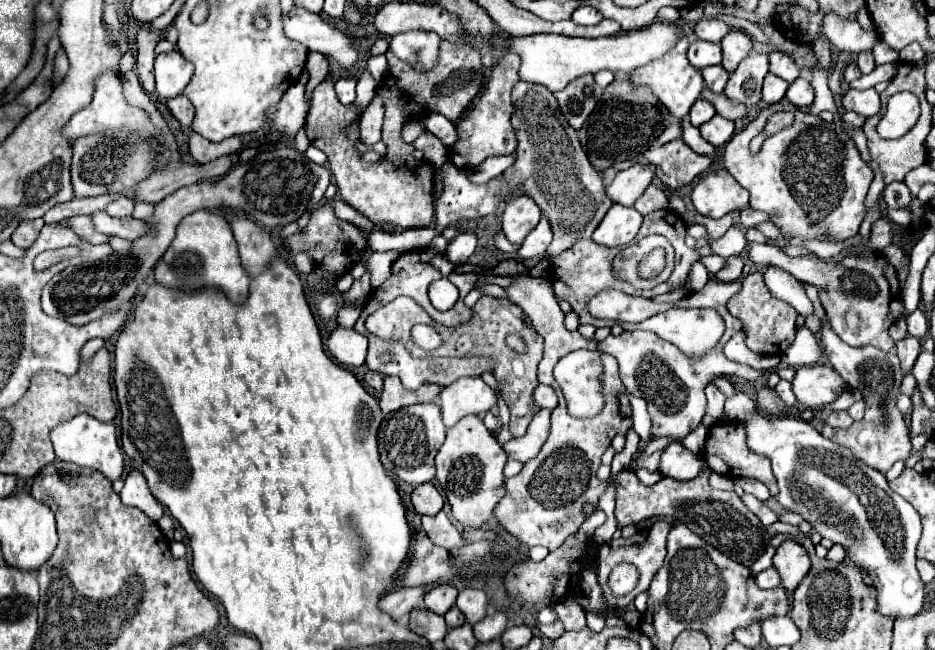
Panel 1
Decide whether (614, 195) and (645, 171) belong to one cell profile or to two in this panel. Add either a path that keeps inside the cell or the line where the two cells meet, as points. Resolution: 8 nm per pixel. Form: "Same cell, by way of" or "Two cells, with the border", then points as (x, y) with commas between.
Same cell, by way of (630, 187)

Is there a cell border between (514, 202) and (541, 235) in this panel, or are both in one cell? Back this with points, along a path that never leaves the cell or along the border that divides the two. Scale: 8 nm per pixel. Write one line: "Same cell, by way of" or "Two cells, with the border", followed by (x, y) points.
Two cells, with the border (520, 246), (523, 244), (524, 238), (527, 235), (529, 235), (529, 233), (531, 233), (531, 231), (533, 231), (535, 227), (537, 227), (542, 216)

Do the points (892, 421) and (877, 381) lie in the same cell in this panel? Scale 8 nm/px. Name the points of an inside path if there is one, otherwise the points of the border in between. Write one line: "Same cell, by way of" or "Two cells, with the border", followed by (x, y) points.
Same cell, by way of (888, 399)

